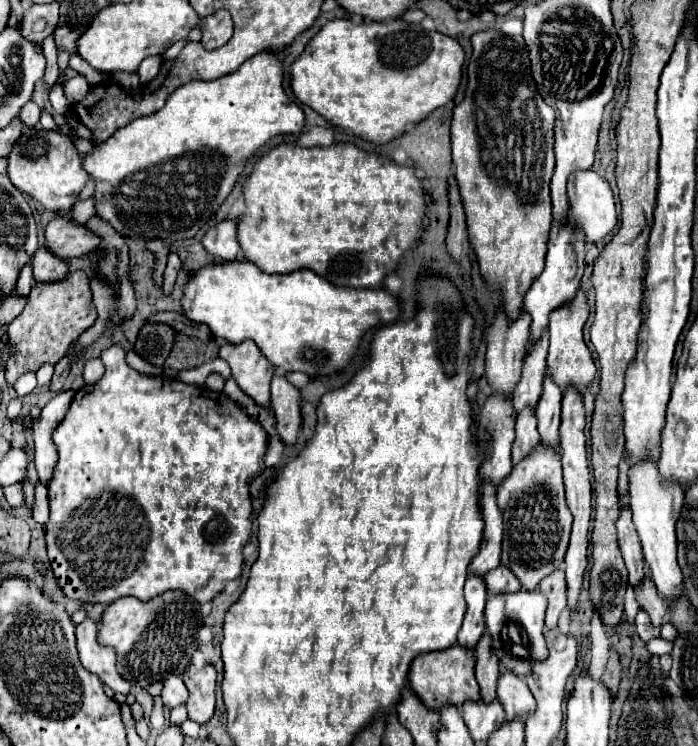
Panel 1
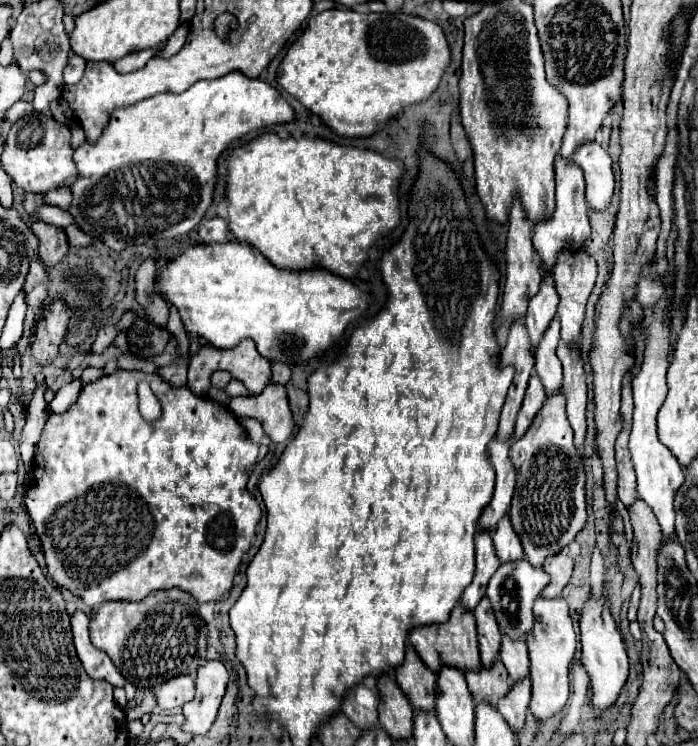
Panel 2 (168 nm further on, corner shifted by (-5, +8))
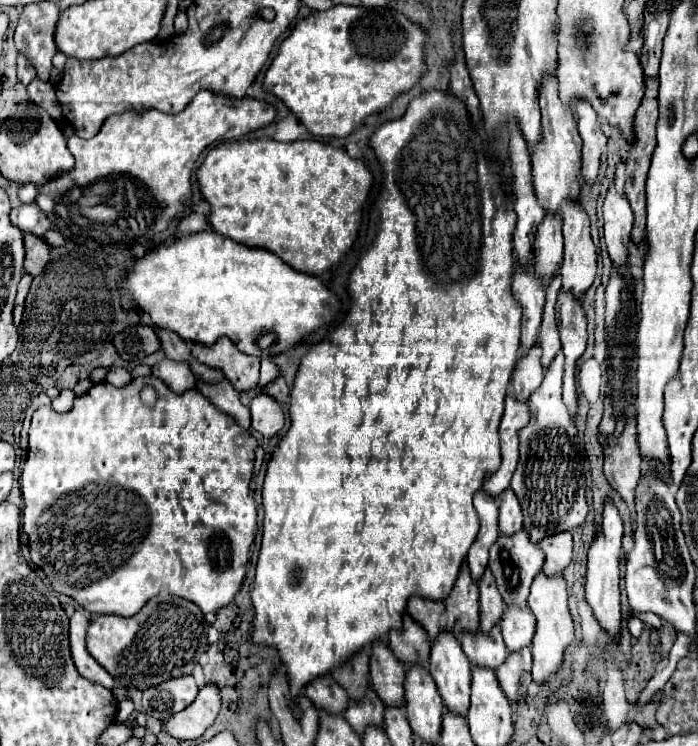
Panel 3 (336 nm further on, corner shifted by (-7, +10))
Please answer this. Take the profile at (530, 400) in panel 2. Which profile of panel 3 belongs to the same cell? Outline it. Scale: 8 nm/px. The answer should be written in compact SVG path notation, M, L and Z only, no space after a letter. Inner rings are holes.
M535 344L529 350L529 354L517 358L511 374L511 384L515 388L515 396L519 398L519 402L527 402L529 394L539 388L543 374L545 370L541 366L541 350L539 350L539 344Z

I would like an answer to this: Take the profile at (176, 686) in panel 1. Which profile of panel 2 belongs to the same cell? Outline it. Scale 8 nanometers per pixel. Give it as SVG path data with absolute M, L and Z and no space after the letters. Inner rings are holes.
M189 674L175 676L173 680L167 680L165 684L153 688L153 692L157 696L157 706L161 710L181 708L185 702L193 700L195 696L195 678Z

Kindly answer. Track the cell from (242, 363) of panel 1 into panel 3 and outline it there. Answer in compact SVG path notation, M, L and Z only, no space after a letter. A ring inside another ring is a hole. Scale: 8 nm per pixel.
M219 338L213 346L195 344L193 356L209 368L219 368L237 392L251 390L259 382L259 358L241 354L229 338Z

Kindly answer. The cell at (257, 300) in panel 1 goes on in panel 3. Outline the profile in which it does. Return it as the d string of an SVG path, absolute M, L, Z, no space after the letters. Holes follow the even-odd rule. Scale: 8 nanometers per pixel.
M203 230L203 232L197 232L197 234L189 234L189 236L181 236L177 238L171 246L159 246L157 250L151 250L147 252L143 258L137 258L133 262L133 266L125 272L123 278L117 280L117 286L119 286L119 292L121 292L121 306L125 312L145 312L151 316L151 324L155 328L161 328L161 330L173 330L177 332L183 340L189 340L189 342L199 342L199 344L215 344L215 340L219 336L227 336L243 354L253 354L253 356L261 356L261 348L255 344L255 338L261 336L261 334L275 334L275 342L273 342L273 352L283 352L283 350L289 350L293 348L303 336L311 334L313 330L317 330L319 326L331 322L335 318L335 314L341 310L341 302L339 298L329 292L317 278L313 276L307 276L307 274L301 274L297 270L293 270L291 266L287 266L279 256L267 252L267 250L261 250L261 248L249 248L249 246L243 246L243 244L237 244L233 242L231 238L225 238L213 230Z

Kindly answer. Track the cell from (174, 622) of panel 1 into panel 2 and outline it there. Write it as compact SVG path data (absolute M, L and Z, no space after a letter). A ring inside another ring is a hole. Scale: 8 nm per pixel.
M179 588L155 590L139 602L125 602L125 600L103 602L97 608L97 612L91 616L93 646L103 650L113 660L113 664L125 676L127 682L131 682L143 690L163 684L165 680L171 680L173 676L193 674L205 660L205 646L203 646L205 638L207 638L207 630L205 630L205 622L203 622L201 614L199 614L199 602L189 592L183 592Z

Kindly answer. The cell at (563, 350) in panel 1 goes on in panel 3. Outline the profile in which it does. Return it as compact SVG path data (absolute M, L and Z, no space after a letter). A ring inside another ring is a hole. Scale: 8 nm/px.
M565 200L559 206L559 214L563 216L563 238L565 238L565 252L563 252L563 264L561 264L561 278L563 286L571 290L577 298L593 284L595 274L597 274L597 254L593 240L589 236L589 216L583 210L583 206L575 200Z

